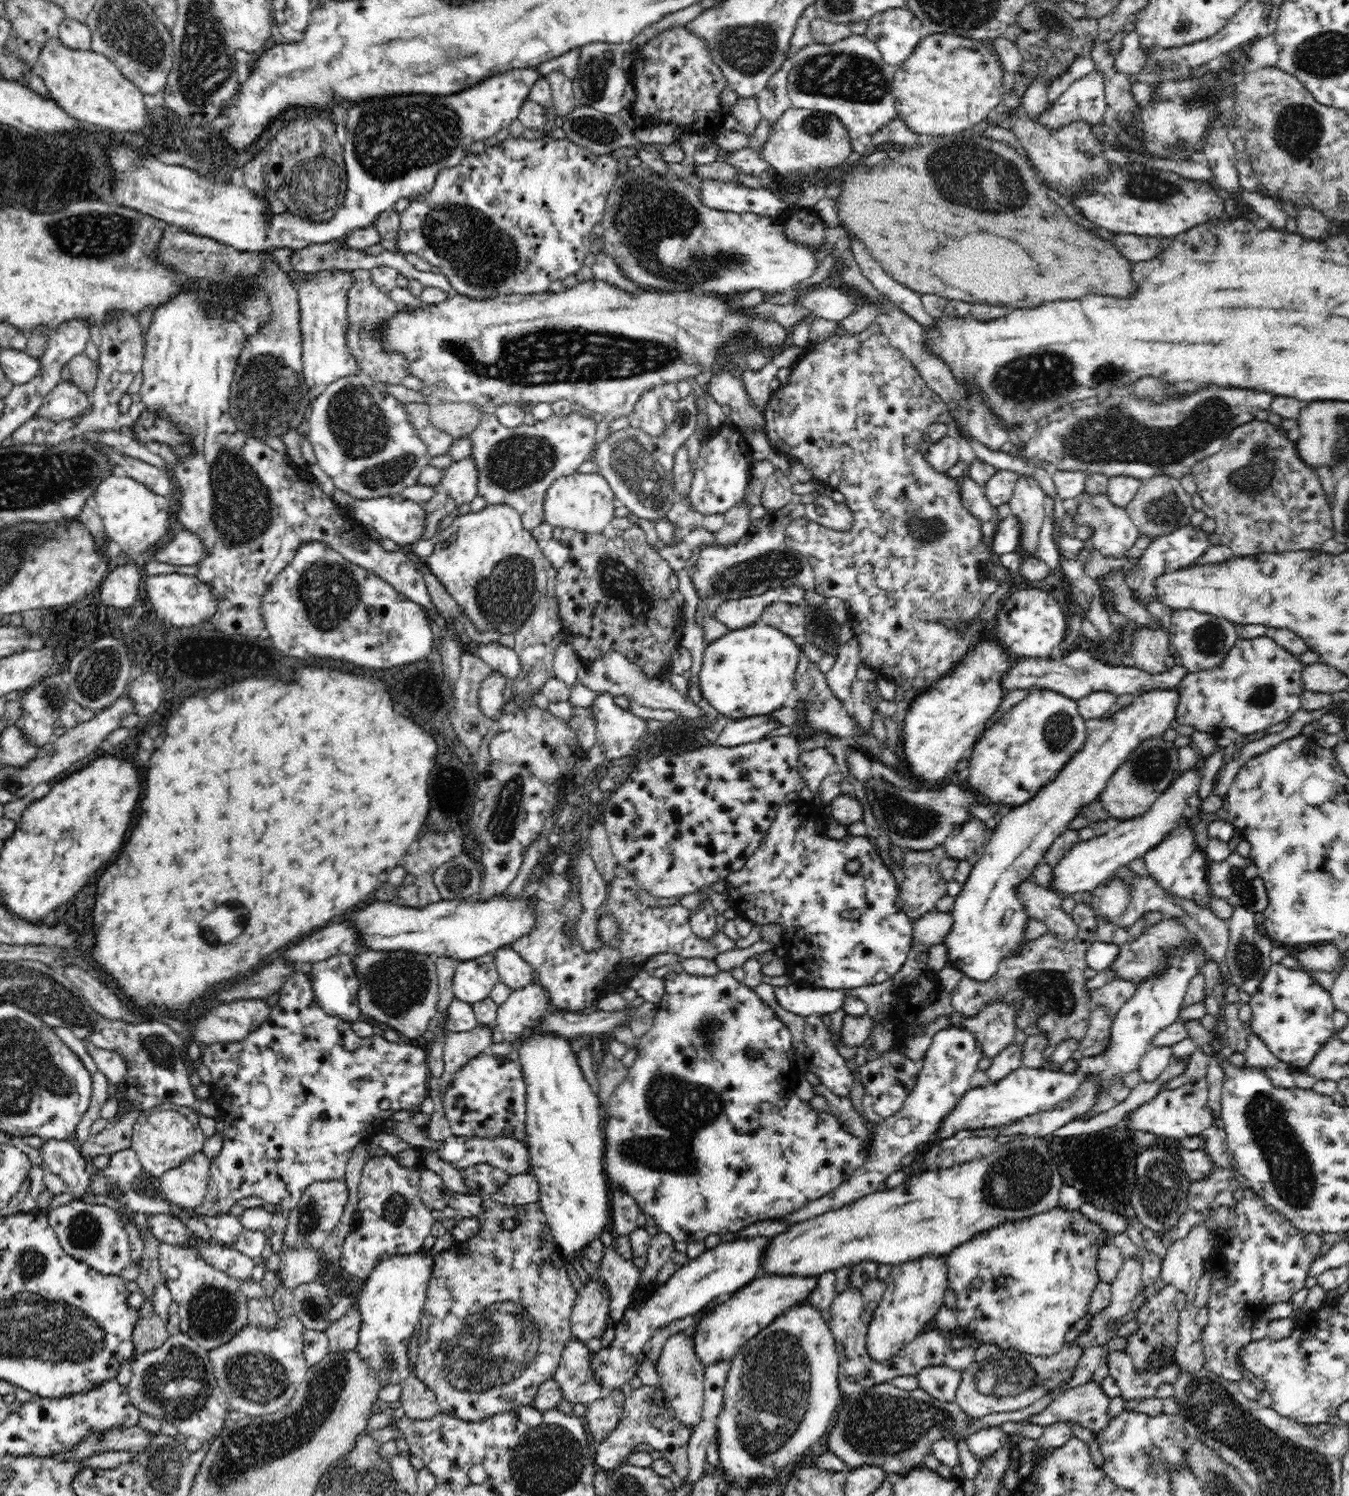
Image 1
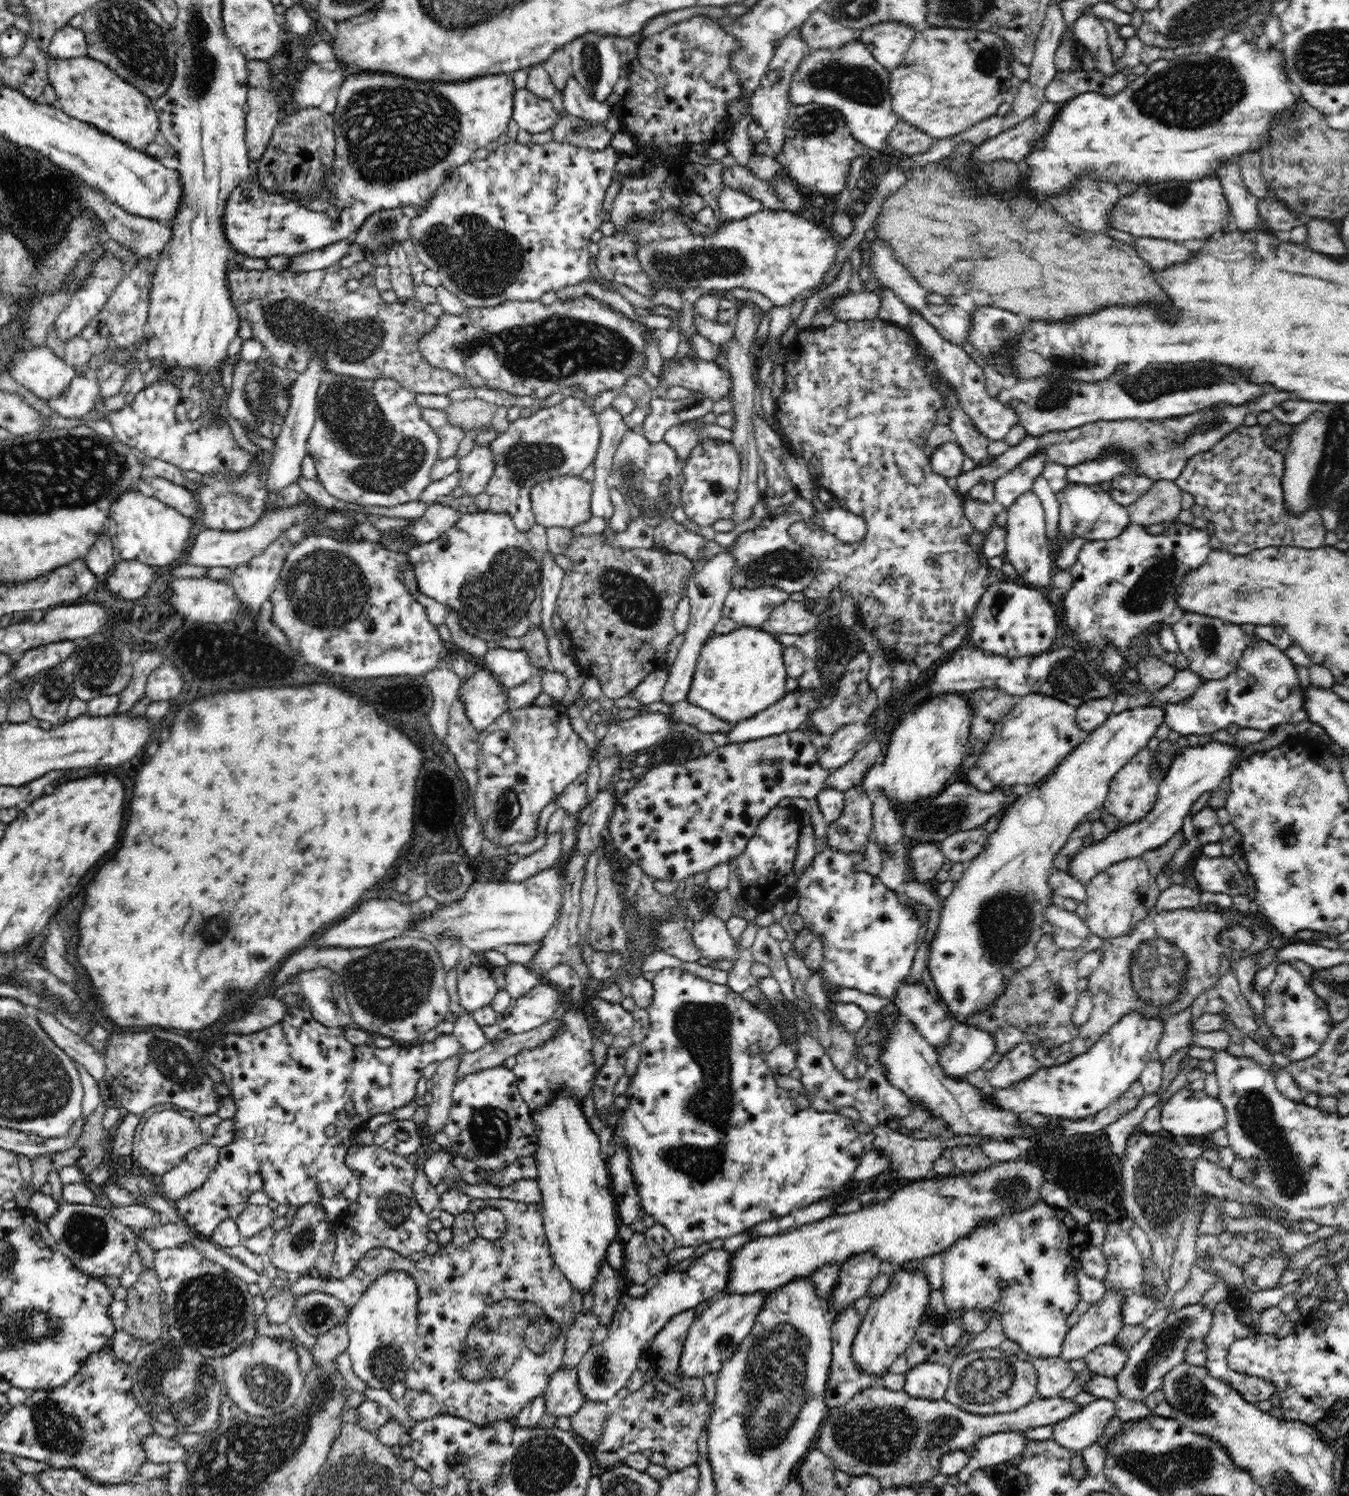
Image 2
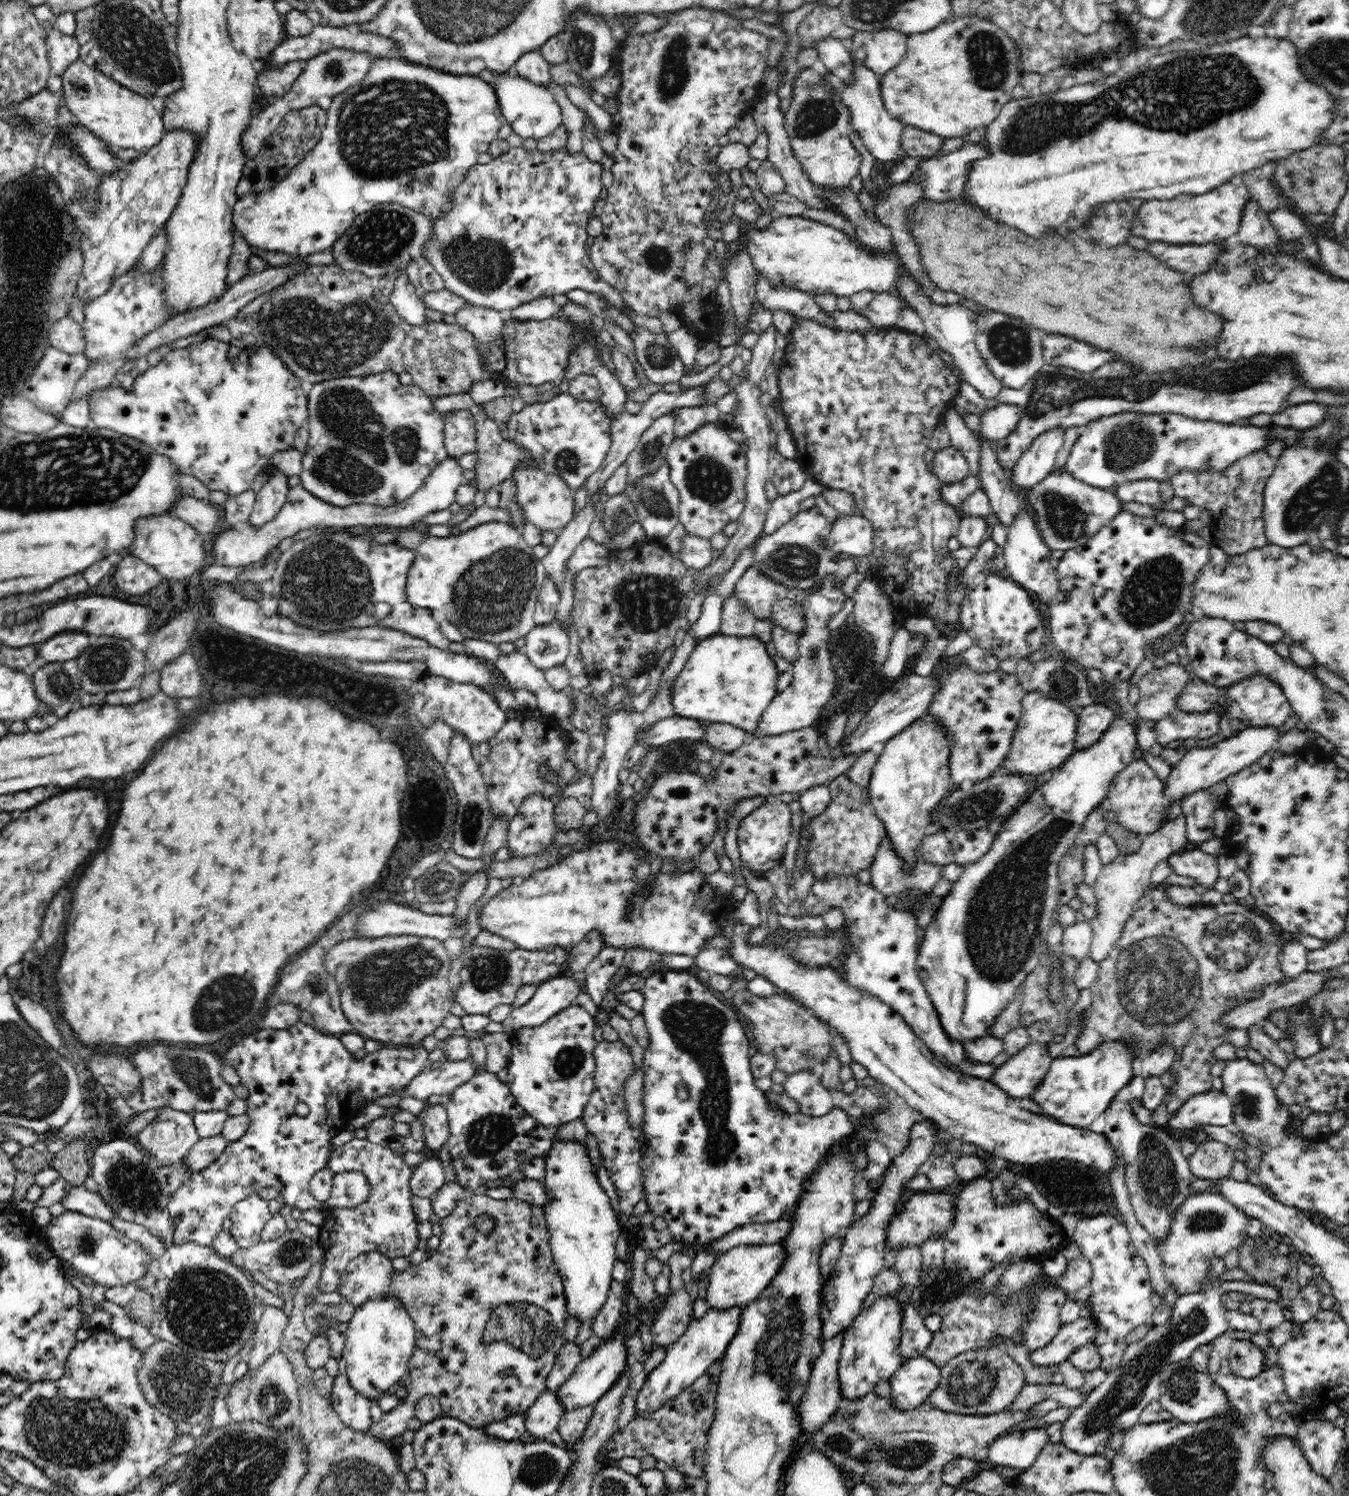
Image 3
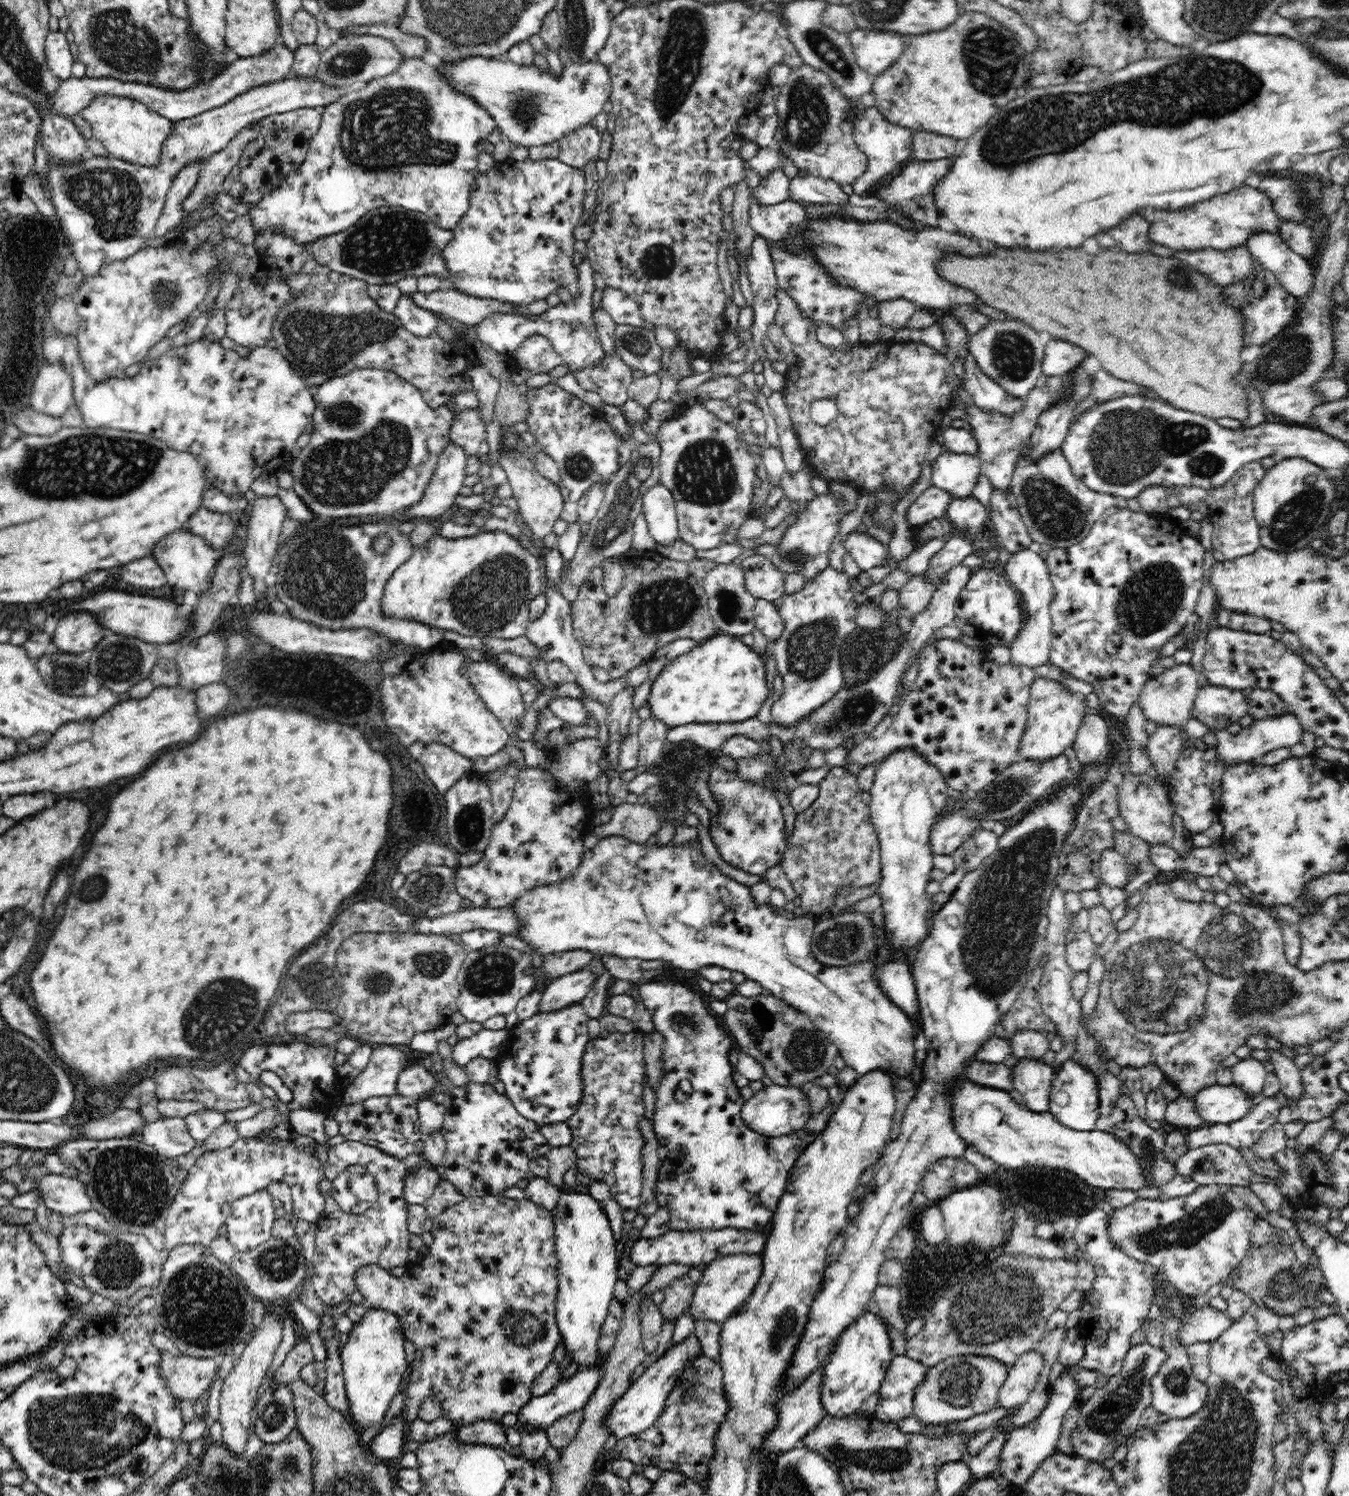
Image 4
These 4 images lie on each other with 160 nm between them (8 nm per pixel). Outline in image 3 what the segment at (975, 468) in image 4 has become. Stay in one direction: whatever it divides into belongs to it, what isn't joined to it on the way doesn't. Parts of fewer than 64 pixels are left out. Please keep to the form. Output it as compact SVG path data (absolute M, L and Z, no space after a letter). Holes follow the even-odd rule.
M940 449L930 464L930 469L941 484L952 484L964 480L969 475L969 464L965 456L954 449Z

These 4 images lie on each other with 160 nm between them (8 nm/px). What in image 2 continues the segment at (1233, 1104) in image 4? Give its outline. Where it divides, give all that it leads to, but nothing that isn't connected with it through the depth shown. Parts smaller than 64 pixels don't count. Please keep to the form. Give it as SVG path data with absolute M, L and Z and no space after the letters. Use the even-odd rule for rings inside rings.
M1182 1087L1163 1104L1161 1123L1164 1130L1168 1130L1174 1136L1202 1136L1202 1134L1225 1128L1226 1111L1218 1097L1206 1094L1205 1090L1190 1092Z

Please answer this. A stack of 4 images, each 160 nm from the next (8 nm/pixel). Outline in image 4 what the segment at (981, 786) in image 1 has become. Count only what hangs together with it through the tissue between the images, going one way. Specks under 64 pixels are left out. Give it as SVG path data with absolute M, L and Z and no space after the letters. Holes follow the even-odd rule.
M1037 676L1031 684L1029 695L1029 717L1022 735L1018 759L1046 761L1063 754L1075 742L1088 708L1062 682L1054 679Z

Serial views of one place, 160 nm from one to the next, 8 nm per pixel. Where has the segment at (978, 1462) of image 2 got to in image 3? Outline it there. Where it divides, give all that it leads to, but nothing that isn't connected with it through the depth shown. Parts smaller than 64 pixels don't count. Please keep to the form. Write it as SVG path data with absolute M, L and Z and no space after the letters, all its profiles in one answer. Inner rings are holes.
M1047 1426L1018 1431L996 1437L986 1449L986 1460L992 1465L1015 1468L1018 1472L1030 1468L1041 1450L1050 1443Z

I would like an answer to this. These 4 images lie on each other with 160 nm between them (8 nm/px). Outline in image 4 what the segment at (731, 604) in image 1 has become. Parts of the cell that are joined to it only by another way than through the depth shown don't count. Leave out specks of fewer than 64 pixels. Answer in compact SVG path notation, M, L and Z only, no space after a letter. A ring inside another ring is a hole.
M756 553L740 562L745 574L746 588L755 599L775 601L785 593L785 573L773 565L770 556Z

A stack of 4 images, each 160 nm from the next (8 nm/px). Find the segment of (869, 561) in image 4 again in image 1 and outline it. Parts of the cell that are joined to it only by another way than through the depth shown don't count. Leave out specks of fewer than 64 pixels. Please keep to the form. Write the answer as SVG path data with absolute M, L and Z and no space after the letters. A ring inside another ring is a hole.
M822 492L812 503L805 504L804 518L840 532L848 532L854 522L852 511L844 503L836 503Z

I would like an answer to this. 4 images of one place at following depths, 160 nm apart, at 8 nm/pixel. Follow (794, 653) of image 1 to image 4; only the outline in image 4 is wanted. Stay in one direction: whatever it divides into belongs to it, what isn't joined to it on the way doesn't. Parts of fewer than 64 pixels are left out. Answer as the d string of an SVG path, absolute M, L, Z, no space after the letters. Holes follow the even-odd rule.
M714 635L665 664L647 699L652 717L674 728L685 724L742 722L758 714L768 698L764 660L737 636Z

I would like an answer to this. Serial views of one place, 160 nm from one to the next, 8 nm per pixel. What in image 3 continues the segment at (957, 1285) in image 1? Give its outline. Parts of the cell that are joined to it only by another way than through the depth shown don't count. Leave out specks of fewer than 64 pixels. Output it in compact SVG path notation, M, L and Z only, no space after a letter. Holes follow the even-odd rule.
M976 1178L971 1183L959 1186L954 1198L954 1221L945 1233L945 1256L943 1267L960 1274L964 1283L974 1278L981 1279L994 1266L1014 1263L1018 1260L1043 1262L1071 1242L1058 1222L1050 1221L1031 1203L1018 1202L1002 1204L992 1194L992 1180ZM1044 1288L1034 1294L1036 1312L1027 1316L1023 1322L1023 1344L1027 1350L1038 1350L1050 1342L1063 1325L1060 1310L1069 1297L1063 1290Z

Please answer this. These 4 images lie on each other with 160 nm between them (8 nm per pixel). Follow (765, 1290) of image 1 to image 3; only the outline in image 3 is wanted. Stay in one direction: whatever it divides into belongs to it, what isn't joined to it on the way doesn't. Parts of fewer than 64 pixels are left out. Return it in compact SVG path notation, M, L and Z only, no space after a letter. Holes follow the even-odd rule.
M742 1308L728 1310L708 1309L699 1319L693 1319L674 1344L663 1350L664 1360L647 1374L642 1387L635 1397L634 1417L645 1417L658 1410L666 1401L677 1397L694 1380L701 1378L716 1360L722 1359L728 1342L740 1326Z

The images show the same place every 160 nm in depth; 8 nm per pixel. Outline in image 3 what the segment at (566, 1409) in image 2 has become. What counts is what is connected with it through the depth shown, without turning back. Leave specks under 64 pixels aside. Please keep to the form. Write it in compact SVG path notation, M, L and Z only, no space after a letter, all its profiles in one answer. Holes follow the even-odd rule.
M544 1391L526 1412L524 1427L534 1441L545 1441L552 1434L564 1414L555 1391Z

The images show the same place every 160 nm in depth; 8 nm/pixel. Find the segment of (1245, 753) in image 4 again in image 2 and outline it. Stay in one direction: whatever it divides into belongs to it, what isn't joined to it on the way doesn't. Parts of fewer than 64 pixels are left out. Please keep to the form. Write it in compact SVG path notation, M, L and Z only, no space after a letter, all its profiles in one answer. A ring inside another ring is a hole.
M1215 742L1199 744L1195 748L1187 747L1174 757L1166 777L1162 780L1158 790L1157 802L1152 812L1136 822L1136 824L1123 824L1116 832L1110 833L1104 840L1082 848L1070 861L1069 874L1078 883L1086 885L1098 872L1106 870L1114 862L1126 858L1138 858L1142 852L1158 848L1166 844L1174 834L1181 831L1184 819L1188 816L1192 805L1204 793L1211 793L1218 789L1220 783L1234 770L1233 765L1246 748Z

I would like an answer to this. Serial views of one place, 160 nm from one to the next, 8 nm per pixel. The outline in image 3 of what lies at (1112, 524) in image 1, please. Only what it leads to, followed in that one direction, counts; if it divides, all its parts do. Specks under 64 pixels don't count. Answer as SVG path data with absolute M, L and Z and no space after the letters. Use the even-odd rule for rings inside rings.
M1065 467L1054 468L1044 480L1030 486L1028 489L1028 504L1032 506L1034 522L1036 528L1040 531L1040 536L1051 551L1066 551L1076 546L1085 544L1091 536L1094 536L1110 518L1114 518L1120 510L1123 510L1122 502L1114 491L1102 490L1087 485L1085 482L1074 478Z

